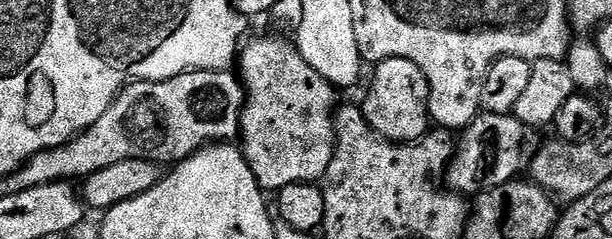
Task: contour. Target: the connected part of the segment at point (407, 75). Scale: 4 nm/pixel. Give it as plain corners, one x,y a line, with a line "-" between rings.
402,58
378,62
374,70
377,71
365,94
365,102
360,103
367,124
371,124
379,136
392,142
415,142
424,138
431,126
427,76
423,76
423,72
419,72
418,66
411,64
411,60

